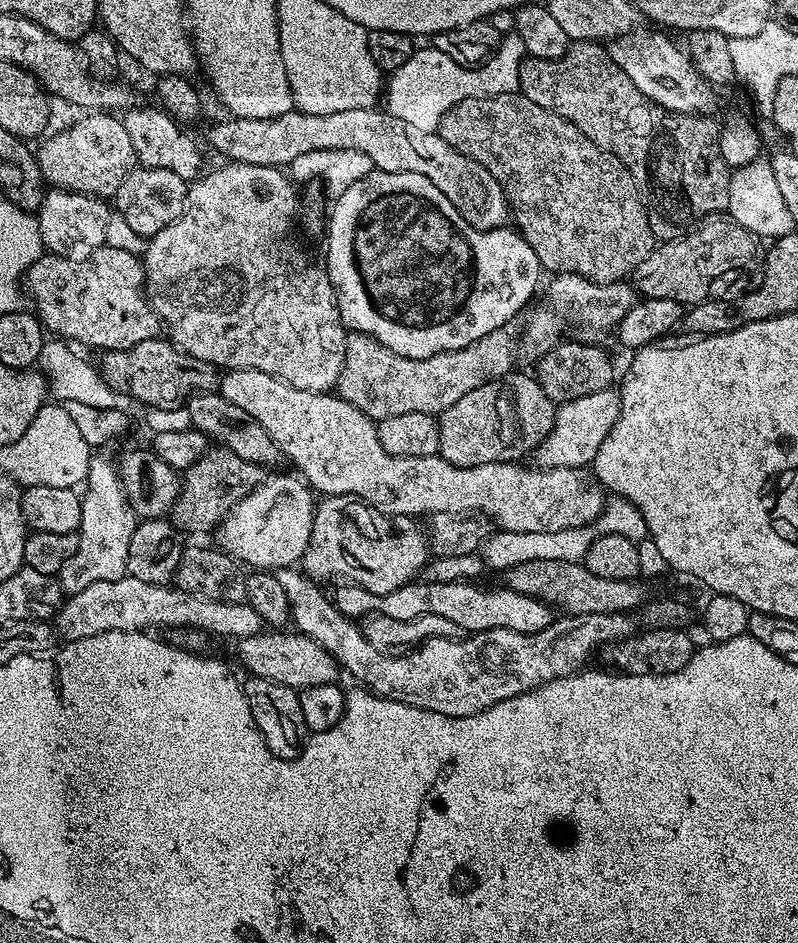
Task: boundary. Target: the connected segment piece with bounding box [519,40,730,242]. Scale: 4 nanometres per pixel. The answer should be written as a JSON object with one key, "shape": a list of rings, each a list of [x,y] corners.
{"shape":[[[590,40],[569,43],[566,54],[557,60],[525,59],[524,64],[520,67],[519,93],[526,98],[530,98],[530,102],[538,102],[538,106],[542,106],[546,110],[550,110],[554,114],[566,118],[566,122],[570,122],[574,126],[578,126],[578,130],[582,134],[586,134],[586,138],[590,138],[590,142],[594,142],[594,146],[598,146],[602,150],[614,154],[627,166],[630,170],[630,174],[634,178],[634,182],[638,186],[640,197],[644,200],[644,205],[648,211],[650,230],[656,235],[657,241],[677,240],[680,236],[683,236],[685,232],[689,231],[693,225],[699,222],[703,216],[714,216],[723,213],[725,209],[727,209],[728,199],[730,198],[730,169],[728,163],[725,162],[720,153],[721,125],[719,123],[715,124],[715,119],[707,116],[678,114],[677,112],[671,112],[647,100],[642,94],[642,90],[638,90],[638,86],[634,86],[634,82],[630,82],[630,78],[626,78],[626,74],[623,70],[612,61],[608,49],[603,43]]]}

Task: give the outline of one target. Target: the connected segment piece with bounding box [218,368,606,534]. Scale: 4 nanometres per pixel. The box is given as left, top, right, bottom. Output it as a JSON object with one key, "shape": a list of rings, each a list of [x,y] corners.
{"shape":[[[234,368],[225,371],[220,377],[220,387],[218,389],[220,395],[226,398],[226,402],[230,402],[234,406],[246,410],[246,414],[250,414],[250,418],[254,418],[254,422],[258,422],[258,426],[262,426],[262,430],[266,430],[266,434],[270,434],[270,438],[274,438],[276,445],[280,447],[281,453],[285,457],[292,459],[292,464],[297,473],[317,493],[324,496],[356,496],[359,500],[365,500],[372,508],[386,513],[388,516],[410,516],[413,518],[427,518],[433,512],[459,512],[461,514],[479,514],[487,516],[494,521],[497,529],[506,532],[521,532],[522,534],[550,534],[560,530],[574,530],[575,528],[587,528],[595,525],[600,519],[600,512],[604,508],[606,499],[605,489],[596,478],[596,473],[588,468],[538,468],[535,466],[523,468],[525,465],[520,462],[511,464],[483,464],[482,466],[454,466],[450,462],[446,462],[438,454],[427,456],[426,458],[398,458],[394,454],[386,454],[386,450],[382,450],[382,442],[378,442],[378,434],[376,433],[376,424],[366,414],[362,414],[362,410],[358,410],[354,406],[350,406],[350,402],[346,402],[339,394],[329,394],[327,392],[311,392],[310,390],[298,390],[294,386],[290,386],[286,382],[282,382],[278,378],[274,378],[270,374],[262,374],[262,370],[246,370],[245,368]]]}

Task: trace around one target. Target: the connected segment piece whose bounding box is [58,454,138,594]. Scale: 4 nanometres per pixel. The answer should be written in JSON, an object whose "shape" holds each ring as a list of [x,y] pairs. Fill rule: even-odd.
{"shape":[[[93,455],[80,505],[82,518],[78,529],[78,550],[70,554],[66,566],[62,566],[58,574],[60,587],[68,594],[86,590],[86,586],[94,586],[94,582],[114,582],[126,575],[130,534],[134,534],[138,523],[138,517],[128,502],[128,495],[124,493],[124,485],[120,483],[117,465],[108,456]]]}

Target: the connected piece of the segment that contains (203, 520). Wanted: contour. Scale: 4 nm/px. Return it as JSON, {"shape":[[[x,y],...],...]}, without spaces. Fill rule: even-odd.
{"shape":[[[223,446],[209,447],[202,458],[194,462],[194,466],[183,469],[180,493],[172,507],[170,519],[181,533],[211,533],[217,524],[223,522],[232,507],[242,502],[242,498],[253,492],[265,478],[266,472],[261,465],[238,458],[234,450]]]}

